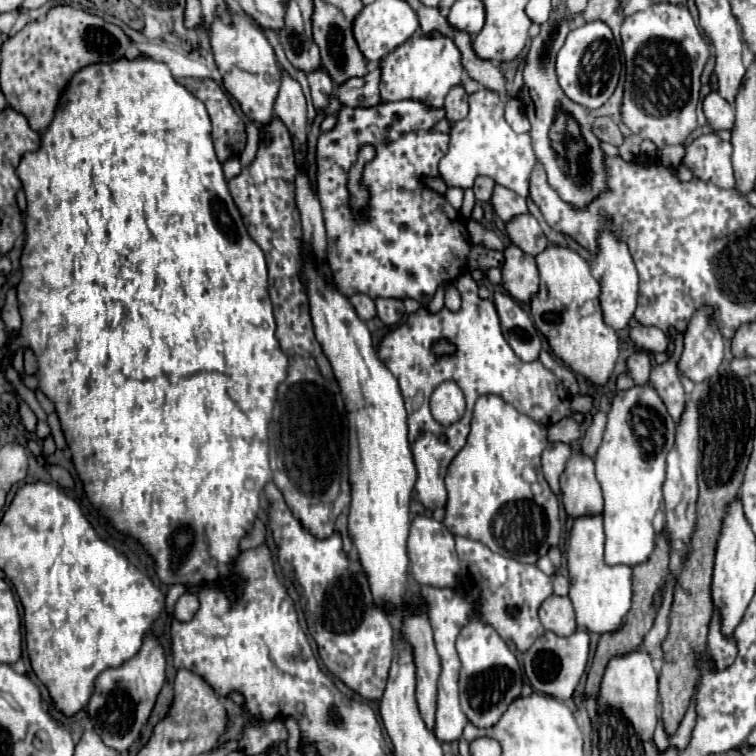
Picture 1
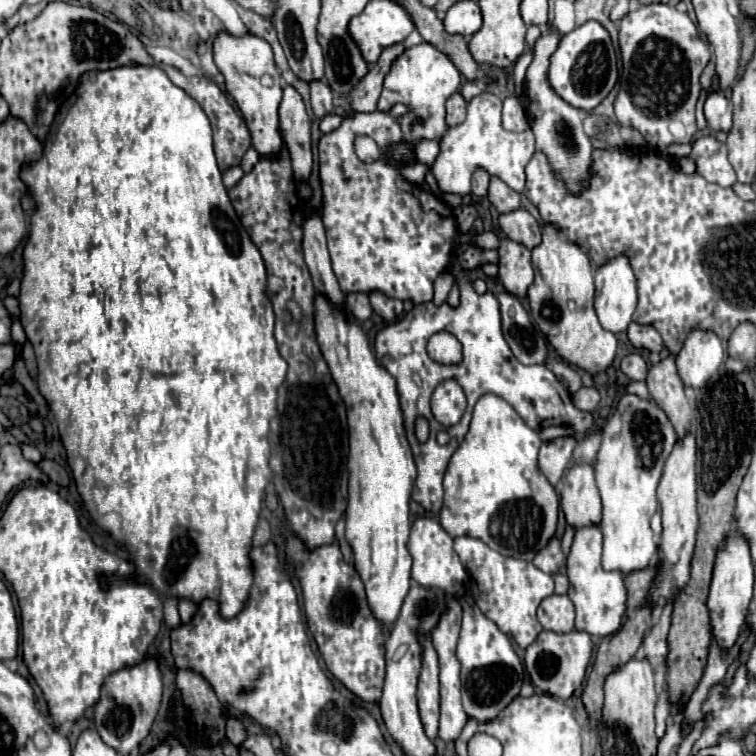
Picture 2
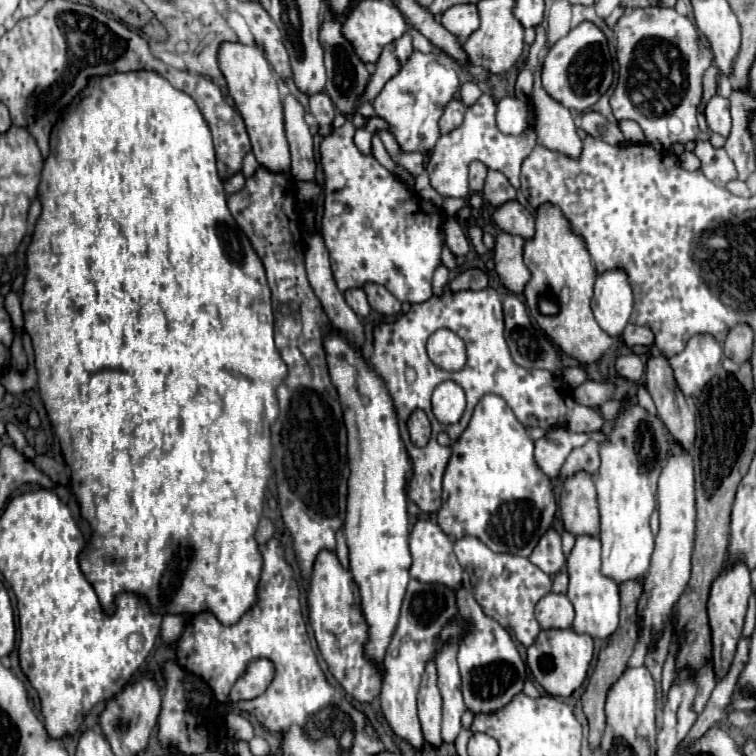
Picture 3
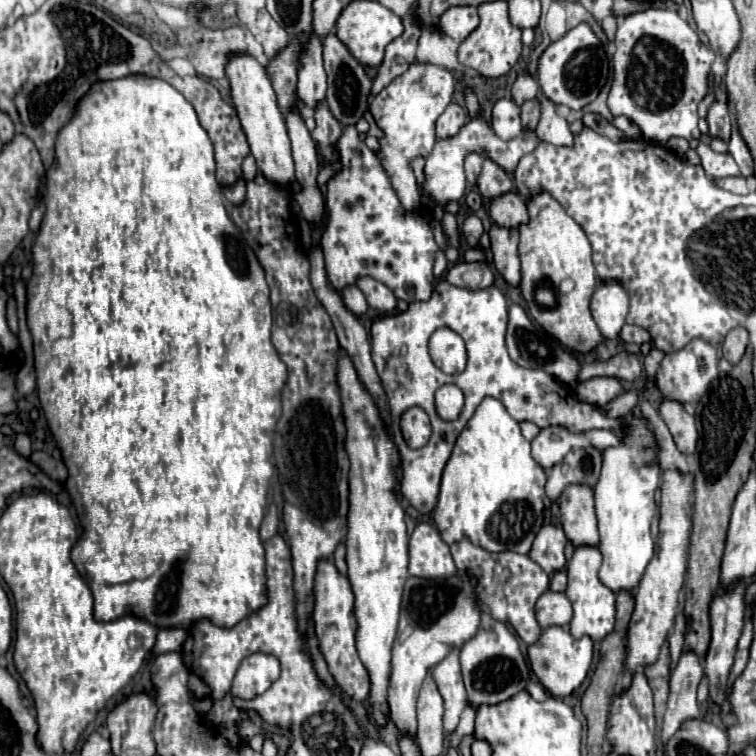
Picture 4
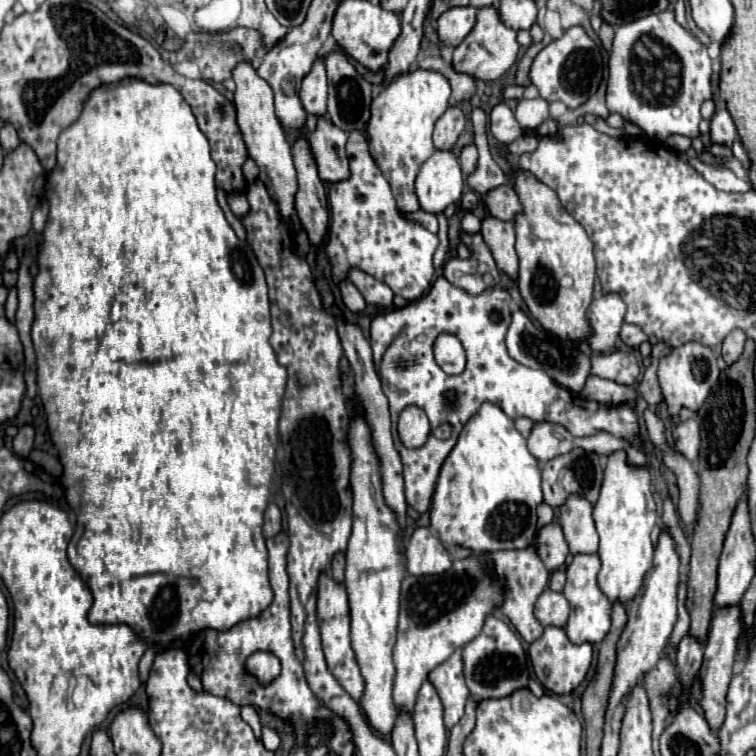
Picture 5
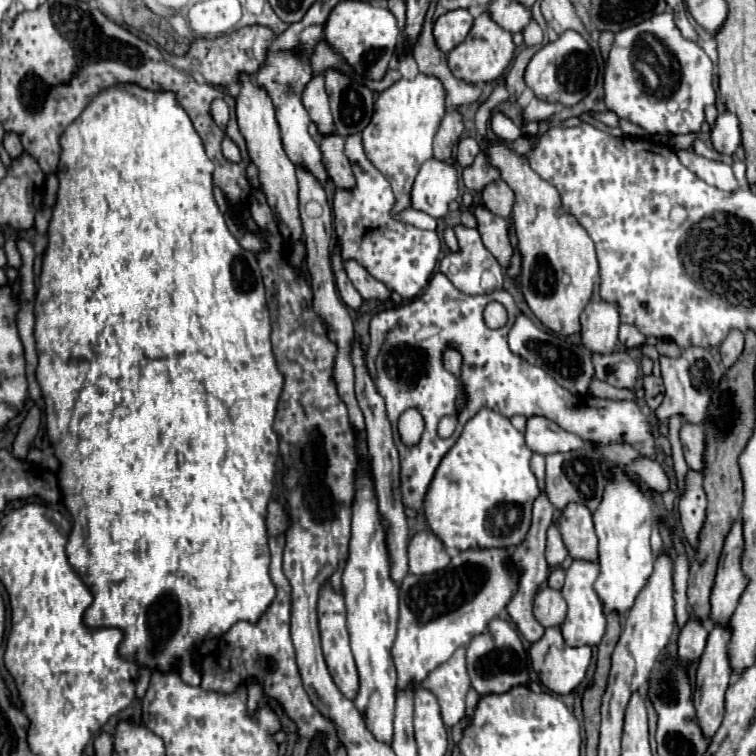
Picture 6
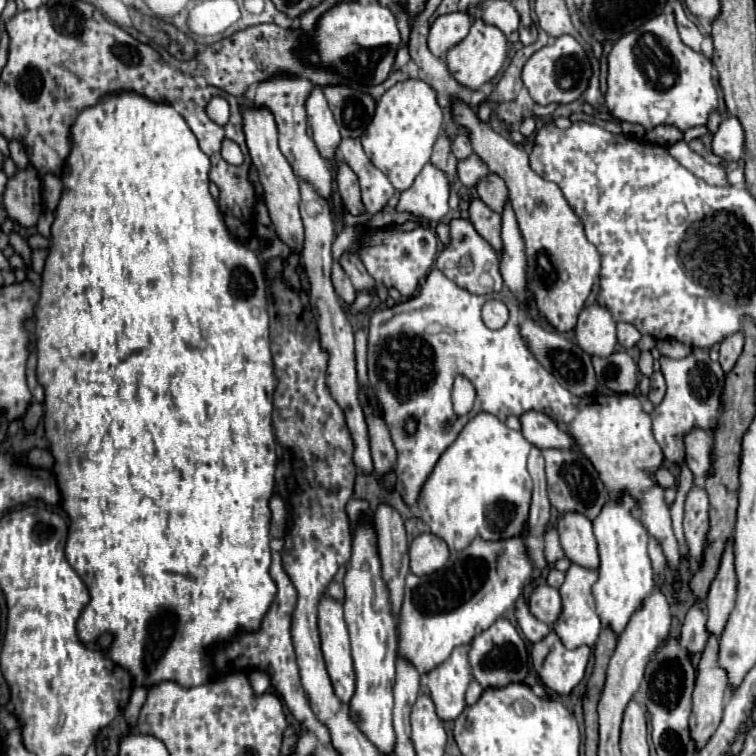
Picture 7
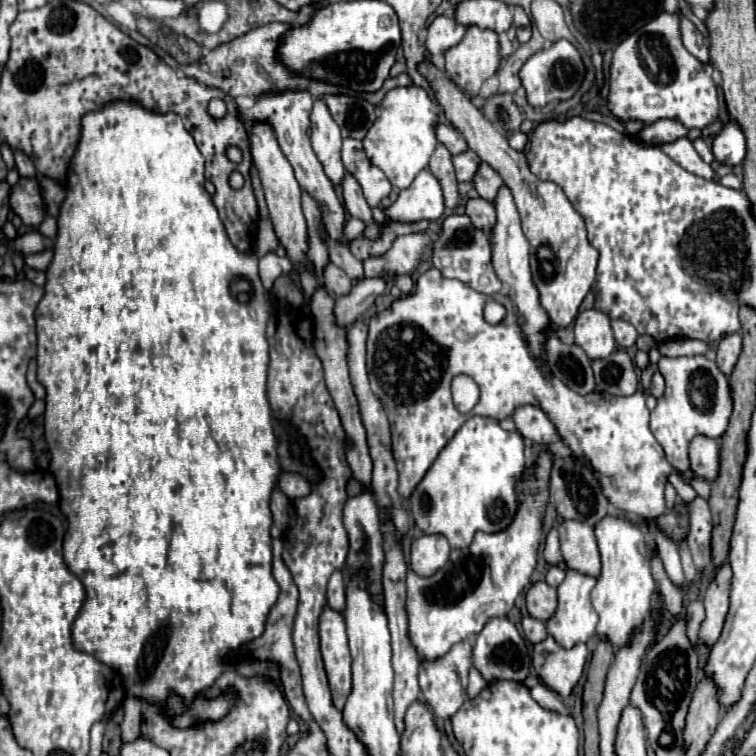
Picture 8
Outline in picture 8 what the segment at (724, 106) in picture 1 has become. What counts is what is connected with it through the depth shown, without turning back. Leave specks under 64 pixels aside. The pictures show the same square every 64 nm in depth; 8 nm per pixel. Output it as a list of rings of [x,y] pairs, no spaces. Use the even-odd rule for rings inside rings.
[[[730,122],[712,142],[714,158],[724,166],[738,166],[746,154],[746,140],[736,122]]]

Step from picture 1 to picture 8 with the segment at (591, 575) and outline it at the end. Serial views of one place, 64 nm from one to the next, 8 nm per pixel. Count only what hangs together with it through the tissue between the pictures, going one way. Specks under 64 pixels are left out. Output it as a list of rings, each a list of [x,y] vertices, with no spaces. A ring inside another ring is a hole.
[[[568,570],[564,582],[558,586],[558,608],[552,618],[546,620],[548,634],[564,648],[570,648],[578,642],[590,642],[596,636],[596,624],[598,624],[598,614],[594,612],[590,604],[590,590],[594,588],[596,578],[580,574],[576,570]]]

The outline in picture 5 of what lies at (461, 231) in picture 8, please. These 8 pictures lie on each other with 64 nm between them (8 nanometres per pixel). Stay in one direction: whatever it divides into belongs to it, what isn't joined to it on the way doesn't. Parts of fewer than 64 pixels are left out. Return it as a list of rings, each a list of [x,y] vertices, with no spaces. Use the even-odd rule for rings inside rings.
[[[460,232],[460,242],[470,250],[470,258],[448,258],[442,266],[442,274],[458,288],[464,288],[468,294],[478,294],[500,282],[500,270],[494,264],[494,258],[484,244],[480,234]]]

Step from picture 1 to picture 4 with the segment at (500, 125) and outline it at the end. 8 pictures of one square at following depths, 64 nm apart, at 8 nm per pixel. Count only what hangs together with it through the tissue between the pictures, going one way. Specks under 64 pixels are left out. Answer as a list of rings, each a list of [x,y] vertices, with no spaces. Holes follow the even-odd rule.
[[[482,116],[470,120],[468,124],[462,126],[462,130],[448,140],[438,140],[432,154],[426,158],[424,164],[424,182],[422,182],[422,204],[428,206],[430,210],[434,206],[446,206],[448,202],[460,202],[466,192],[466,176],[464,176],[464,156],[470,152],[478,152],[482,156],[492,158],[498,166],[502,166],[506,172],[514,170],[518,160],[532,152],[538,146],[538,136],[532,130],[524,130],[518,138],[512,140],[500,140],[494,130],[484,122]]]

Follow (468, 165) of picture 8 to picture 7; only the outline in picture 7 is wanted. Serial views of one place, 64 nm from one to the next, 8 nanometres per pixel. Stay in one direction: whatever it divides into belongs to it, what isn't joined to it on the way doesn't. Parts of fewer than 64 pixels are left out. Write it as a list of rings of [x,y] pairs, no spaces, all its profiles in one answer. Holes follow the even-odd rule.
[[[470,154],[464,160],[458,160],[458,178],[464,186],[472,188],[476,186],[478,178],[482,178],[482,174],[490,174],[488,166],[478,158],[478,154]]]

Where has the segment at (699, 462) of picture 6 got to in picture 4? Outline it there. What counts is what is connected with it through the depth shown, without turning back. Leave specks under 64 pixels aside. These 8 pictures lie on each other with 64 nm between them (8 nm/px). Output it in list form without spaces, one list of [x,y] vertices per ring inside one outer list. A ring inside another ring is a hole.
[[[664,400],[660,404],[660,416],[664,418],[678,450],[682,454],[694,454],[698,442],[696,420],[684,410],[684,406],[674,400]]]

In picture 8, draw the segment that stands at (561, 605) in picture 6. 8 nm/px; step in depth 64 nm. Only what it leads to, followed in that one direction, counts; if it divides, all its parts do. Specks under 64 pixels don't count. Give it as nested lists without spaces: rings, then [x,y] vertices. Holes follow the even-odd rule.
[[[534,582],[526,594],[526,608],[528,614],[536,620],[546,622],[558,606],[558,596],[556,588],[548,586],[546,582]]]

